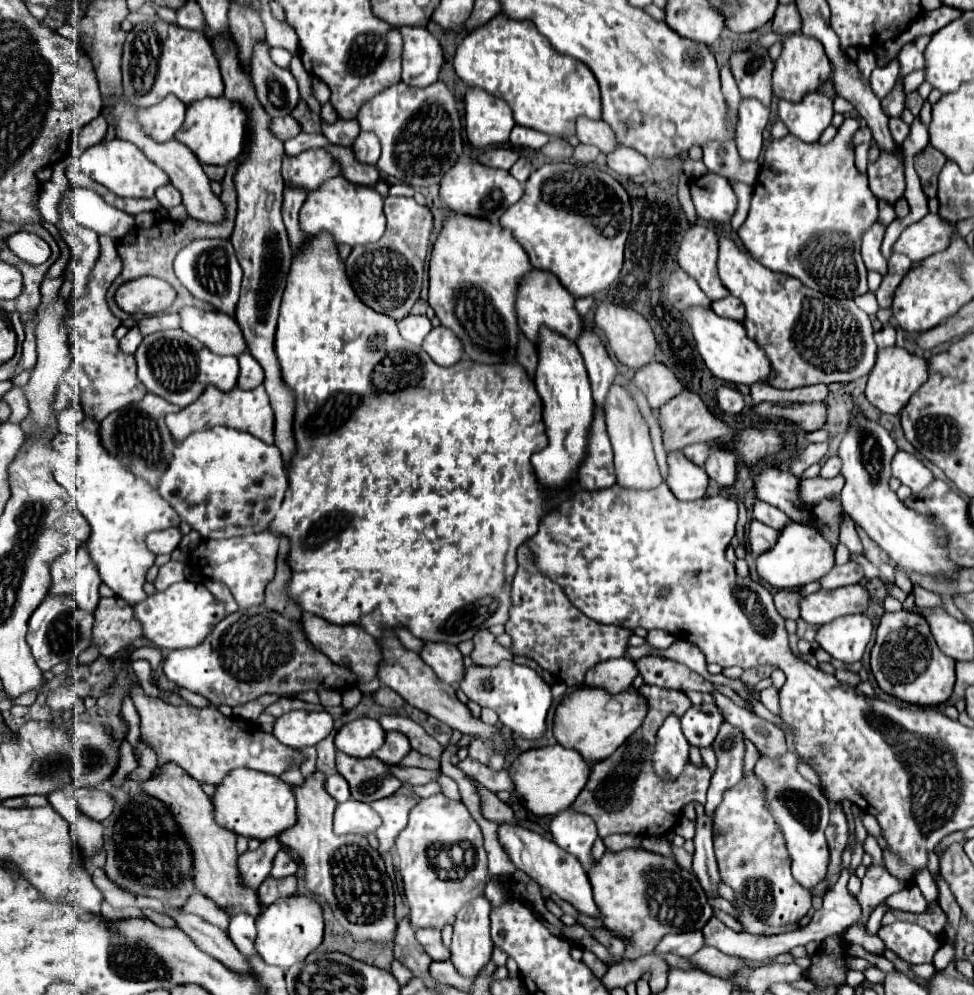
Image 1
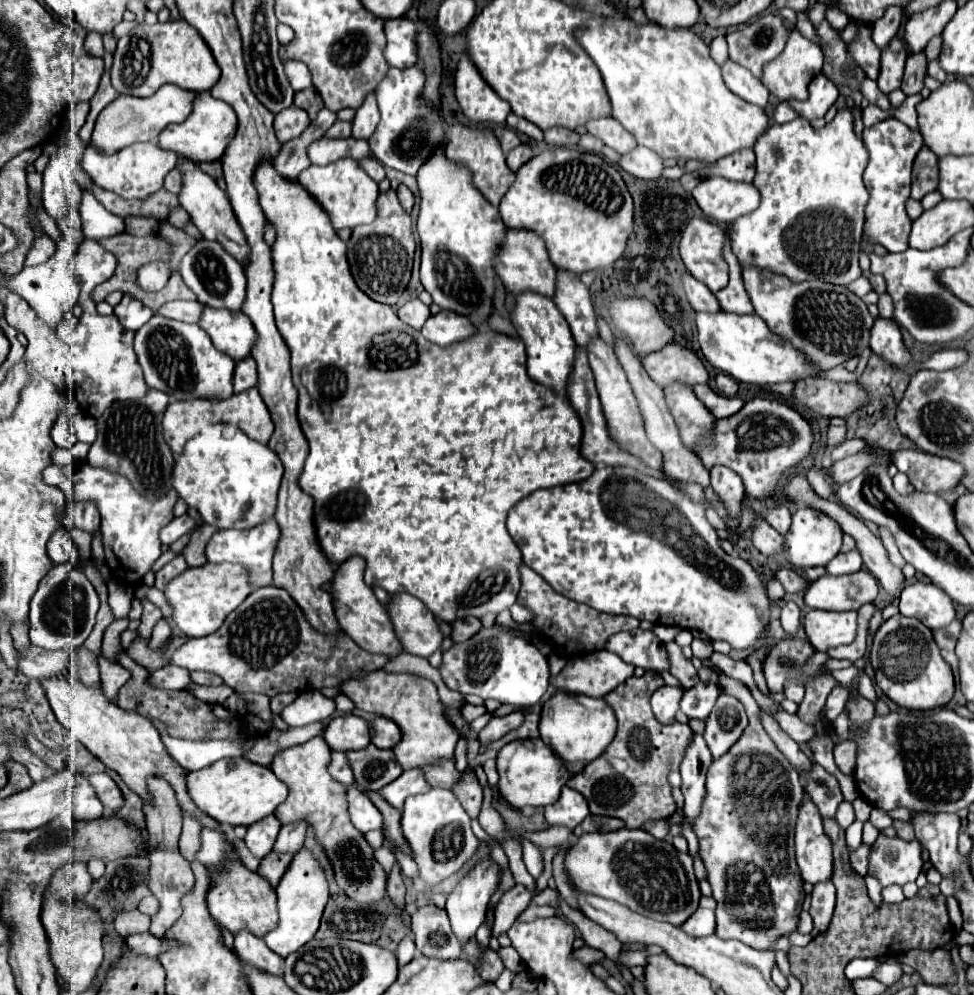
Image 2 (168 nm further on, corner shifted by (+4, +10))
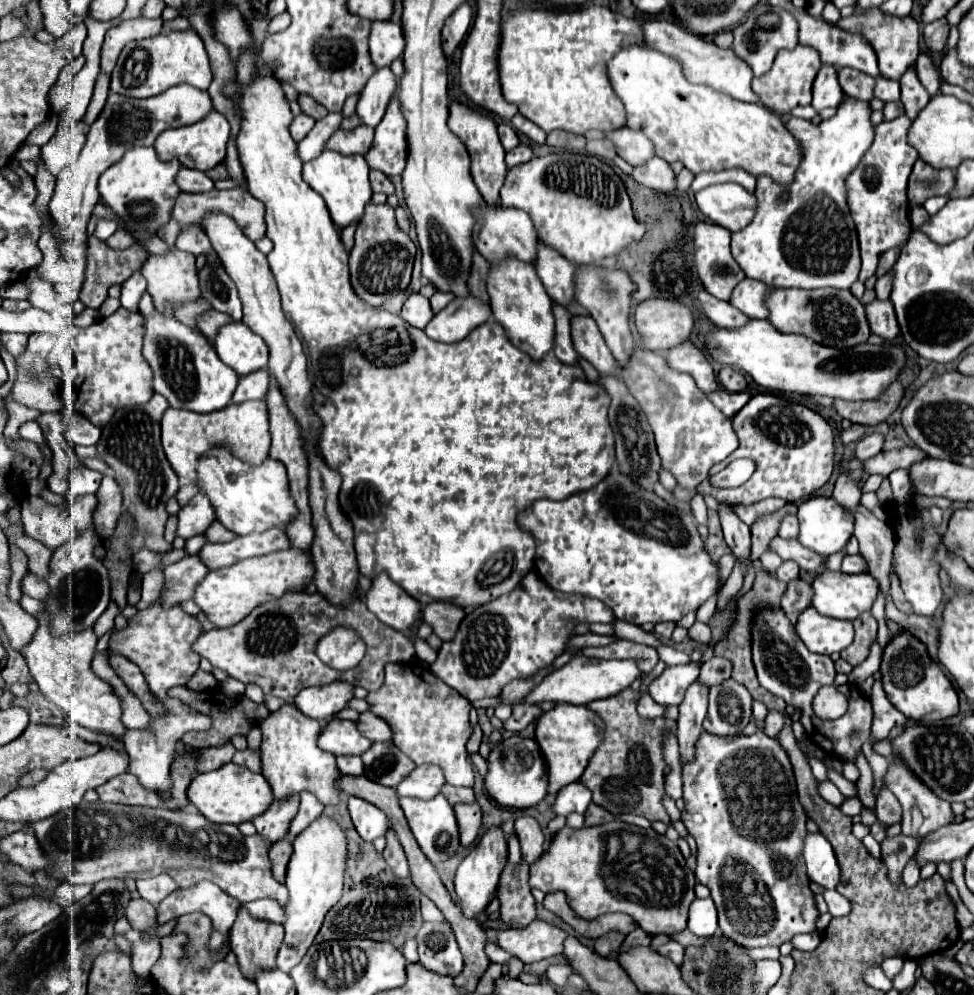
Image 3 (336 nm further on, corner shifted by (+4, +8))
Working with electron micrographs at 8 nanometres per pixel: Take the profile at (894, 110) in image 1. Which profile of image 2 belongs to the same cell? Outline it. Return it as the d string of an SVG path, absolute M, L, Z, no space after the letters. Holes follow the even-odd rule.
M894 36L894 38L882 48L878 86L880 86L880 90L882 90L884 94L890 94L890 90L900 88L906 58L908 58L906 44L904 44L898 36Z

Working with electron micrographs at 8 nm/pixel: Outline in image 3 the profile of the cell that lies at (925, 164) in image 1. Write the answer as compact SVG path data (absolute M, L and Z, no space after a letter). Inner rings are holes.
M916 160L908 180L910 206L922 206L932 196L948 194L952 186L954 186L954 170L938 170L924 160Z

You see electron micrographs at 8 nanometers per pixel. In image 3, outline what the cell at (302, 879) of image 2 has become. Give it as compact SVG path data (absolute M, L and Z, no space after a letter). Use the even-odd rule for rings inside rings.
M320 816L314 820L304 832L300 832L294 840L294 854L288 862L286 870L286 888L288 900L282 906L286 922L284 922L284 942L278 950L276 966L282 972L290 972L298 960L312 946L326 912L342 898L342 880L346 868L346 836L340 826L328 816Z

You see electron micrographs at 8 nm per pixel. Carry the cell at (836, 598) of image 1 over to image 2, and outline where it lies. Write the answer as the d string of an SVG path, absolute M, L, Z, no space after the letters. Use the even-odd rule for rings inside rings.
M858 570L846 576L824 574L818 580L810 582L804 602L808 608L828 610L828 612L846 612L858 610L862 604L874 602L878 596L878 582L868 570Z

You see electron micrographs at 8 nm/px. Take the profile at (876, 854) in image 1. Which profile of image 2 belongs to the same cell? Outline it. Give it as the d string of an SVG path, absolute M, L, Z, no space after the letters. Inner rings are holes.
M873 807L869 821L879 831L891 826L891 823L893 824L893 820L888 816L888 813L878 807Z

